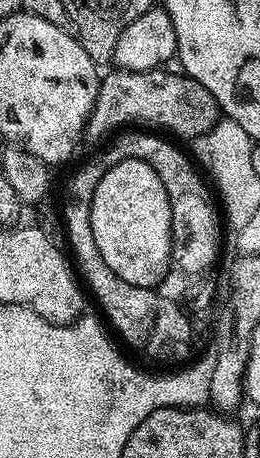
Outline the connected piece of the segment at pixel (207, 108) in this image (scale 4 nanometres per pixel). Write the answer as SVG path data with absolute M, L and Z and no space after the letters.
M164 67L146 72L128 72L125 68L112 71L100 77L95 106L85 124L86 137L104 141L110 134L126 126L144 126L146 129L160 130L174 137L182 136L186 142L192 142L216 126L219 109L215 98L191 76L180 71L165 72L169 70Z

